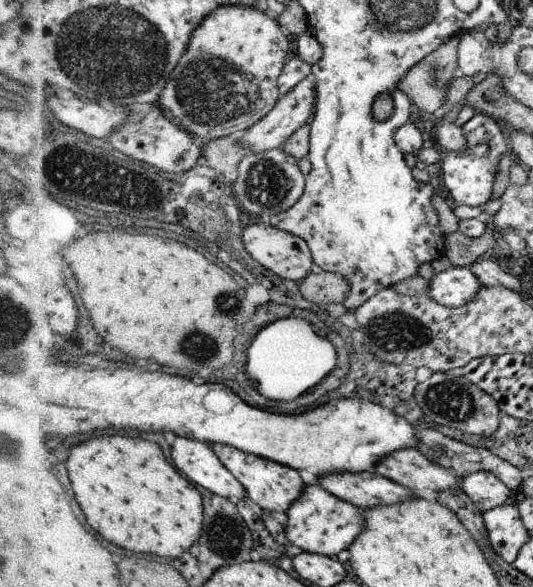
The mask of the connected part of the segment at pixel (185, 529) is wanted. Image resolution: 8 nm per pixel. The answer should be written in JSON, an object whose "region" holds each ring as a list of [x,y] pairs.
{"region":[[[122,435],[94,437],[74,447],[69,469],[90,525],[106,539],[130,551],[178,559],[202,537],[204,497],[194,482],[168,461],[158,443]]]}

